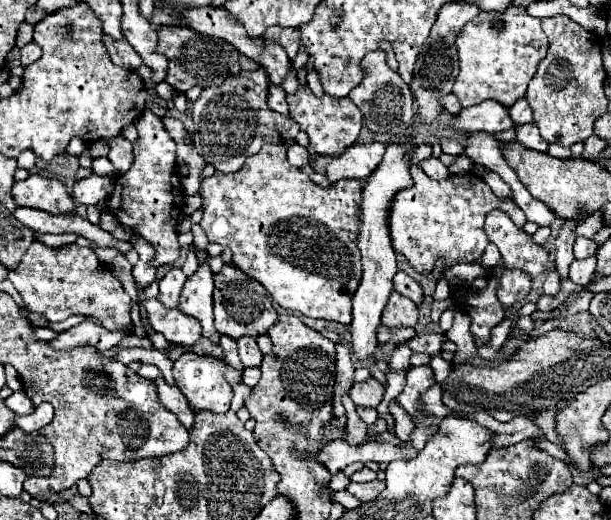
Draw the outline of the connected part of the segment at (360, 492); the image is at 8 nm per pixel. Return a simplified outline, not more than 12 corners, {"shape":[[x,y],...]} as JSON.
{"shape":[[385,481],[349,483],[347,491],[363,503],[377,499]]}

